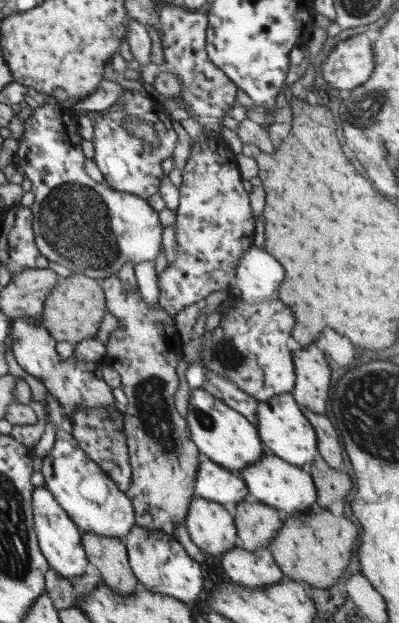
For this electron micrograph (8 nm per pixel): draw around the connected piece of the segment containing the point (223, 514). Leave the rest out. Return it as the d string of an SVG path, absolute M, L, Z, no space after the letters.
M192 496L184 524L190 540L205 554L220 556L239 546L231 510L217 502Z

